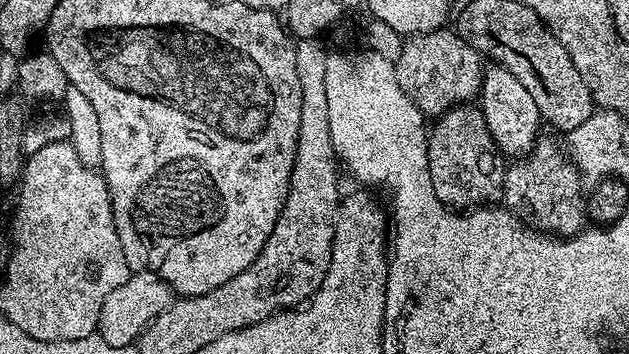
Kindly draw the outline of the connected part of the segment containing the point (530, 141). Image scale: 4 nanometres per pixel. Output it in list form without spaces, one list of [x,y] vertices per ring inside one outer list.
[[[491,62],[484,67],[483,81],[479,83],[477,106],[482,110],[485,126],[493,138],[493,142],[507,158],[518,158],[527,155],[540,135],[541,117],[537,110],[537,102],[521,86],[514,74],[509,74],[505,66]]]

